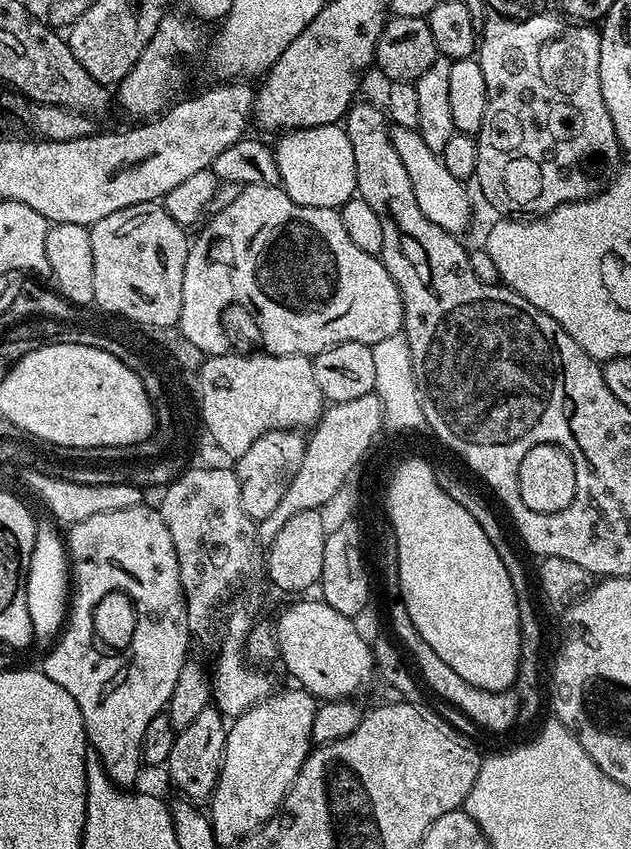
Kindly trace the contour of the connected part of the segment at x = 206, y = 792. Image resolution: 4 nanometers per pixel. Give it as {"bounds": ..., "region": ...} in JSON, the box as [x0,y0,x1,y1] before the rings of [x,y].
{"bounds":[166,706,227,802],"region":[[[215,706],[202,710],[202,714],[198,714],[198,718],[190,722],[190,726],[177,731],[174,750],[170,750],[166,771],[183,799],[193,802],[211,801],[212,792],[220,780],[220,767],[224,761],[224,747],[227,741],[226,717]]]}

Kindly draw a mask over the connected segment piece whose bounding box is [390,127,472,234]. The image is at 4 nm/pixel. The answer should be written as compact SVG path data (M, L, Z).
M393 127L390 132L394 150L398 150L398 158L402 158L402 166L406 166L406 174L410 178L410 186L414 186L414 202L434 222L434 226L442 226L442 230L453 234L461 234L468 228L472 220L472 204L468 201L465 181L454 178L450 170L440 160L439 152L430 150L426 142L422 142L422 134L415 128Z

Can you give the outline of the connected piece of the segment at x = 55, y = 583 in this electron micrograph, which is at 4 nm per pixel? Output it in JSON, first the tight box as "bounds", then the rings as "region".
{"bounds":[27,516,70,649],"region":[[[48,516],[41,517],[37,521],[35,532],[34,550],[31,551],[30,566],[27,574],[27,610],[30,615],[33,643],[36,646],[49,649],[63,631],[68,614],[68,599],[70,596],[70,558],[67,554],[67,547],[60,536],[57,523]]]}

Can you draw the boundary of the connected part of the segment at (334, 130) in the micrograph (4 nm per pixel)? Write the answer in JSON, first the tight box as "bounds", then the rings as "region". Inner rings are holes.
{"bounds":[274,124,357,210],"region":[[[340,124],[297,128],[295,132],[283,133],[277,140],[280,141],[275,141],[274,151],[280,171],[280,184],[284,193],[294,202],[298,202],[302,206],[318,206],[319,208],[340,210],[348,200],[357,195],[354,146],[350,146],[350,138]]]}

